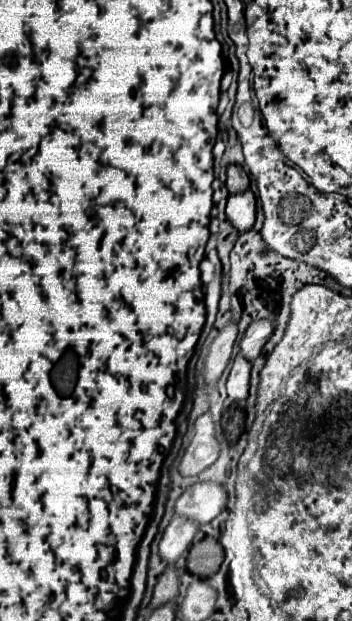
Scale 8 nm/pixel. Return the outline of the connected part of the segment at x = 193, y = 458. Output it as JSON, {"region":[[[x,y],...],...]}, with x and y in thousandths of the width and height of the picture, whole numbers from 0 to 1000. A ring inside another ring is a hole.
{"region":[[[597,665],[563,671],[551,684],[551,704],[511,742],[511,762],[523,768],[551,768],[591,755],[625,733],[625,713],[608,697],[608,678]]]}

